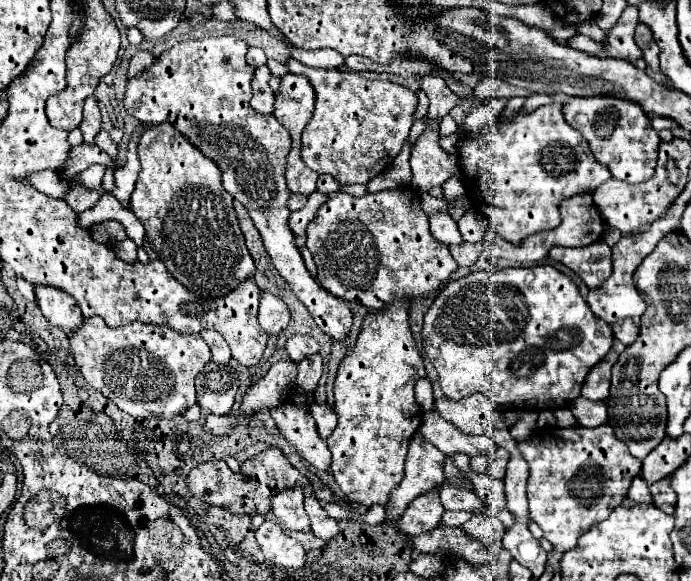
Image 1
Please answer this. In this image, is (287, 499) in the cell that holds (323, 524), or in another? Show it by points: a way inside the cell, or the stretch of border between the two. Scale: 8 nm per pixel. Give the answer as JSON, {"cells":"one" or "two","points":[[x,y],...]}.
{"cells":"two","points":[[307,493],[305,495],[304,500],[304,508],[306,509],[306,512],[308,513],[310,519],[310,528]]}

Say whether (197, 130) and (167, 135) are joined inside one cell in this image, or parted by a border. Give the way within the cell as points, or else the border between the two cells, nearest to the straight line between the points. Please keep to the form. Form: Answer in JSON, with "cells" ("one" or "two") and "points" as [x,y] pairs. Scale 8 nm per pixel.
{"cells":"two","points":[[148,126],[157,126],[163,123],[174,126],[185,139],[188,139],[188,142],[194,148],[200,150],[204,156],[211,158],[216,165]]}

